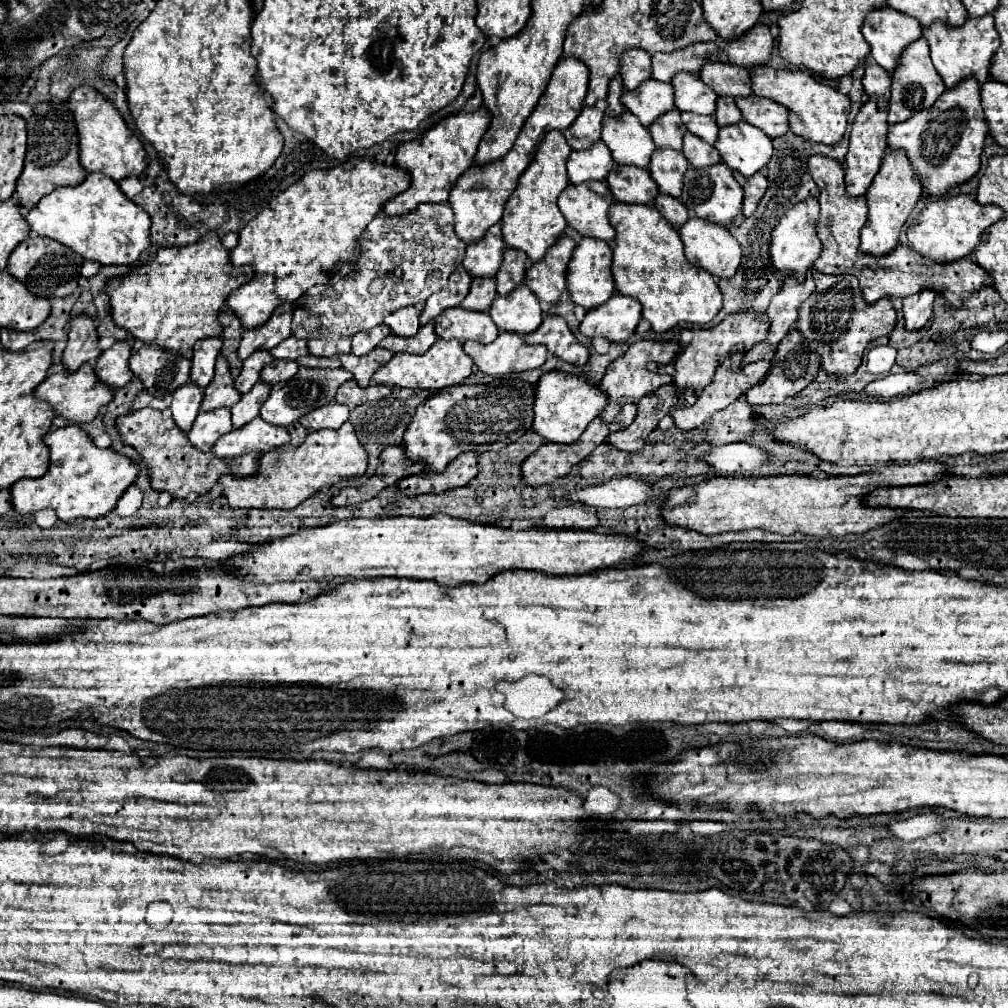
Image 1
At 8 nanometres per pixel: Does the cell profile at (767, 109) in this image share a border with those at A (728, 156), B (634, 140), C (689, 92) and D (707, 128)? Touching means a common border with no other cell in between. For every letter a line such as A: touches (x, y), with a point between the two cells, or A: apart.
A: touches (758, 128)
B: apart
C: apart
D: apart

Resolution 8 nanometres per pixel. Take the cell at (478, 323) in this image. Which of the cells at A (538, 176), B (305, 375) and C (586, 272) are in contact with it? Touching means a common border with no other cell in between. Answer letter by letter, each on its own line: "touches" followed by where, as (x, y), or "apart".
A: apart
B: apart
C: apart

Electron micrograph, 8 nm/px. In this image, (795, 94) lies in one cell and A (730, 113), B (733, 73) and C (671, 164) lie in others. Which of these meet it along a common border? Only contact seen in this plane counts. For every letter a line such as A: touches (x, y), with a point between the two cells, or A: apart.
A: apart
B: touches (750, 82)
C: apart

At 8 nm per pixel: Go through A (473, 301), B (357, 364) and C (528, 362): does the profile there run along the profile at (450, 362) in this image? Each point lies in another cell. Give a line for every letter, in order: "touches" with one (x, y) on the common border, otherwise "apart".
A: apart
B: touches (380, 367)
C: touches (468, 355)

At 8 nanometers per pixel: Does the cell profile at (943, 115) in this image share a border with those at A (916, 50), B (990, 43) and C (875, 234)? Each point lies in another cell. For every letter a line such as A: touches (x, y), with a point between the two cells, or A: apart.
A: touches (919, 111)
B: touches (962, 81)
C: touches (911, 167)

